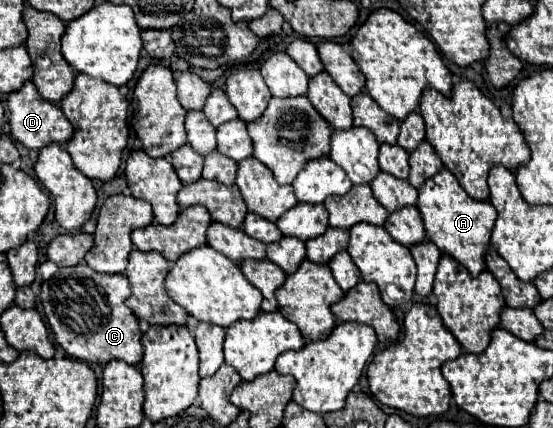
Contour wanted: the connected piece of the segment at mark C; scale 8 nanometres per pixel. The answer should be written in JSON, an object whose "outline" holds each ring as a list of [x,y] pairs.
{"outline":[[[80,263],[74,267],[62,267],[50,281],[44,281],[40,301],[54,339],[70,357],[102,365],[112,359],[138,365],[144,349],[138,319],[124,305],[130,293],[130,281],[124,275],[94,273],[86,263]]]}

